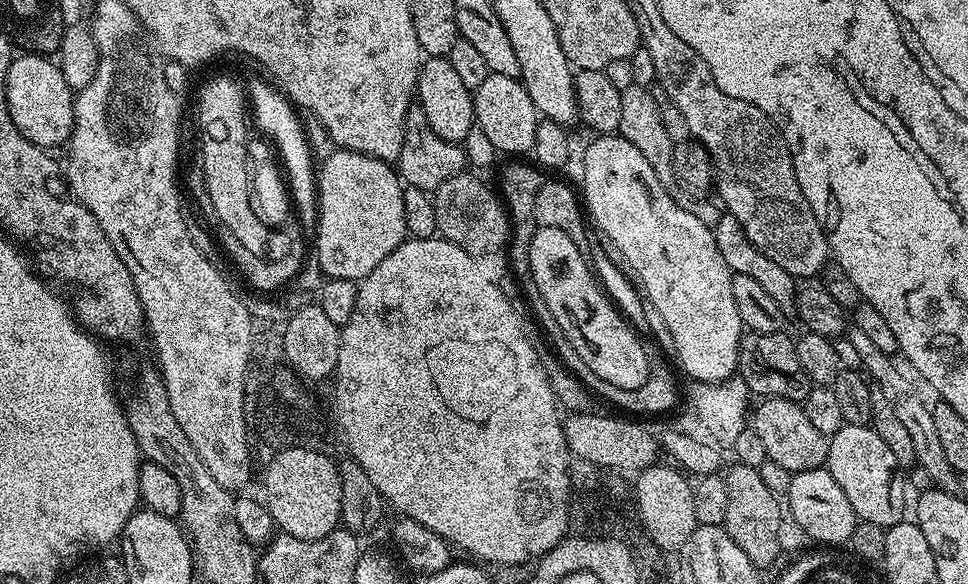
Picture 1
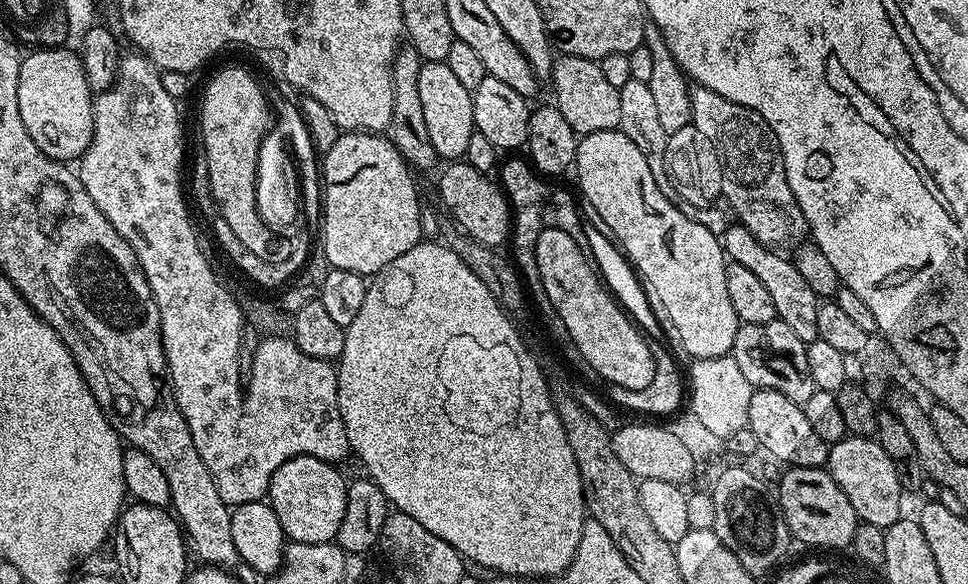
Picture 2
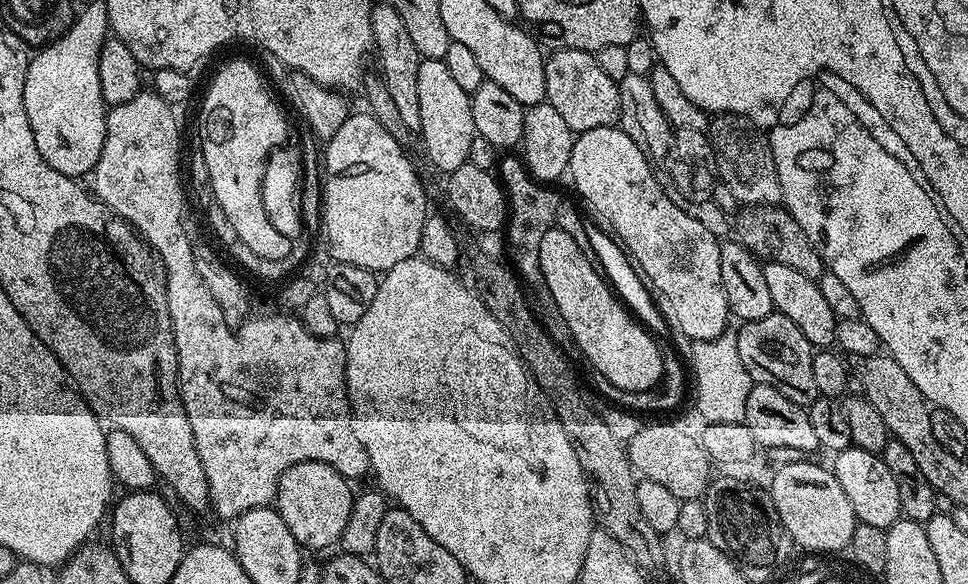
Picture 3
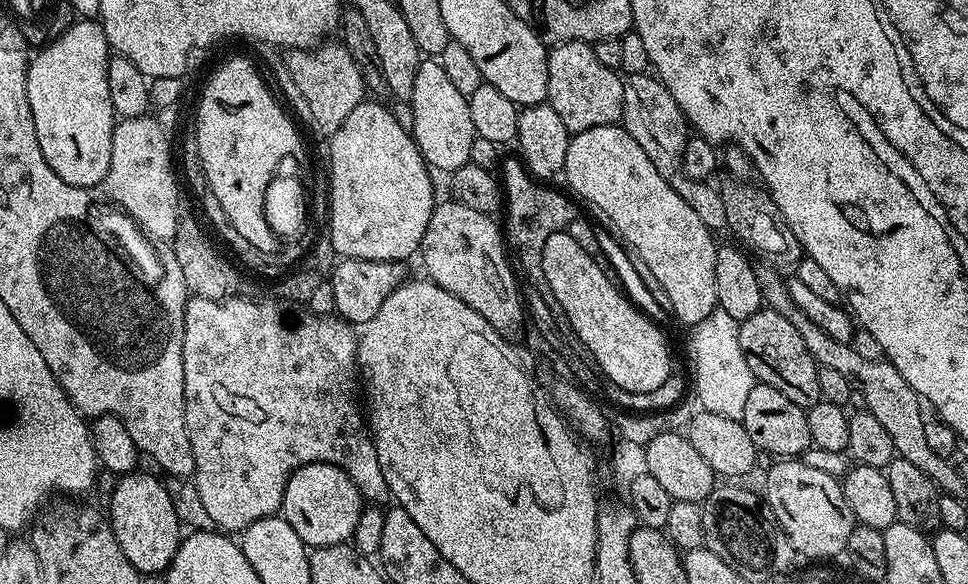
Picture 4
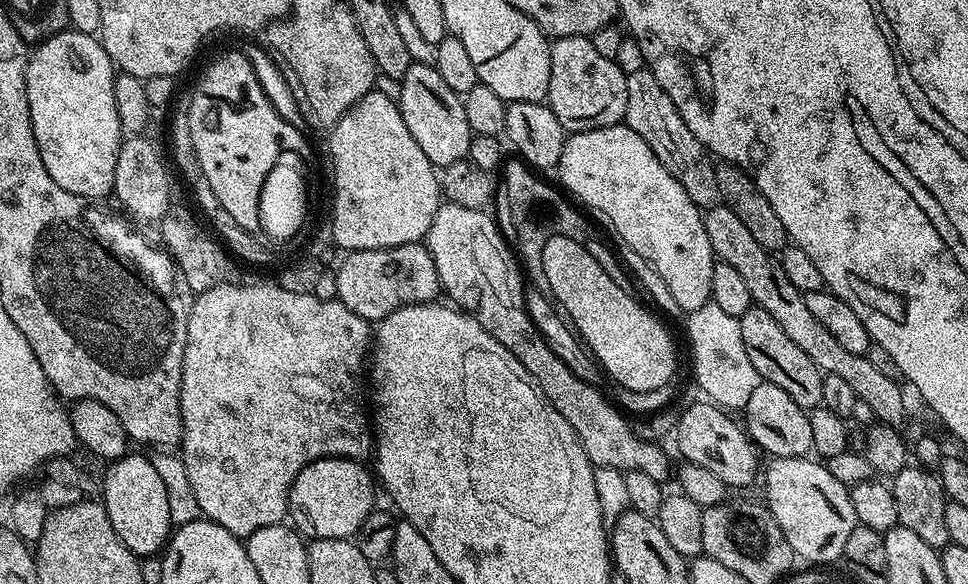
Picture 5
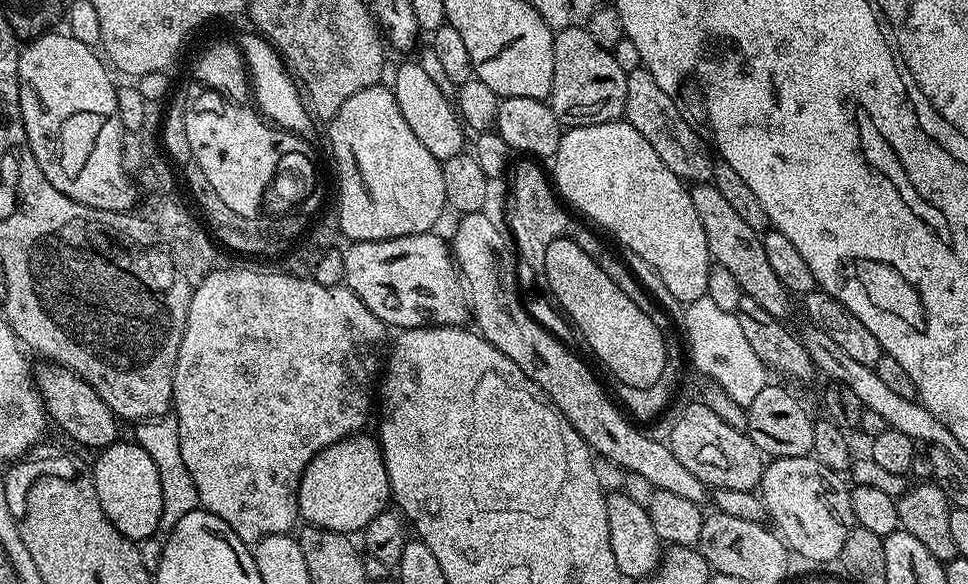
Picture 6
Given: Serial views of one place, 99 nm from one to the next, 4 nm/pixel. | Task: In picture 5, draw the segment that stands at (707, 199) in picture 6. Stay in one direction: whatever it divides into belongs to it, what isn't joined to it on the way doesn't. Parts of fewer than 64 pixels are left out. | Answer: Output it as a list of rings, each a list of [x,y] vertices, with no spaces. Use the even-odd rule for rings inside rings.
[[[720,202],[707,209],[703,218],[706,238],[710,238],[713,256],[719,263],[734,266],[734,270],[738,270],[739,276],[750,289],[753,305],[766,310],[770,318],[774,318],[774,322],[782,326],[784,333],[809,356],[810,362],[814,362],[814,366],[818,366],[821,372],[838,374],[838,378],[844,379],[850,385],[850,390],[854,390],[857,400],[866,402],[866,406],[874,410],[879,423],[899,429],[904,420],[904,392],[899,388],[901,385],[886,378],[886,374],[881,374],[868,361],[867,355],[855,356],[850,354],[850,350],[842,350],[841,344],[830,335],[830,330],[826,330],[826,326],[822,326],[822,322],[818,322],[818,318],[814,318],[810,310],[806,310],[804,293],[798,290],[798,286],[794,286],[794,282],[790,282],[790,278],[786,278],[786,270],[782,270],[779,259],[774,258],[767,248],[754,242],[750,230],[746,230],[734,210]]]

